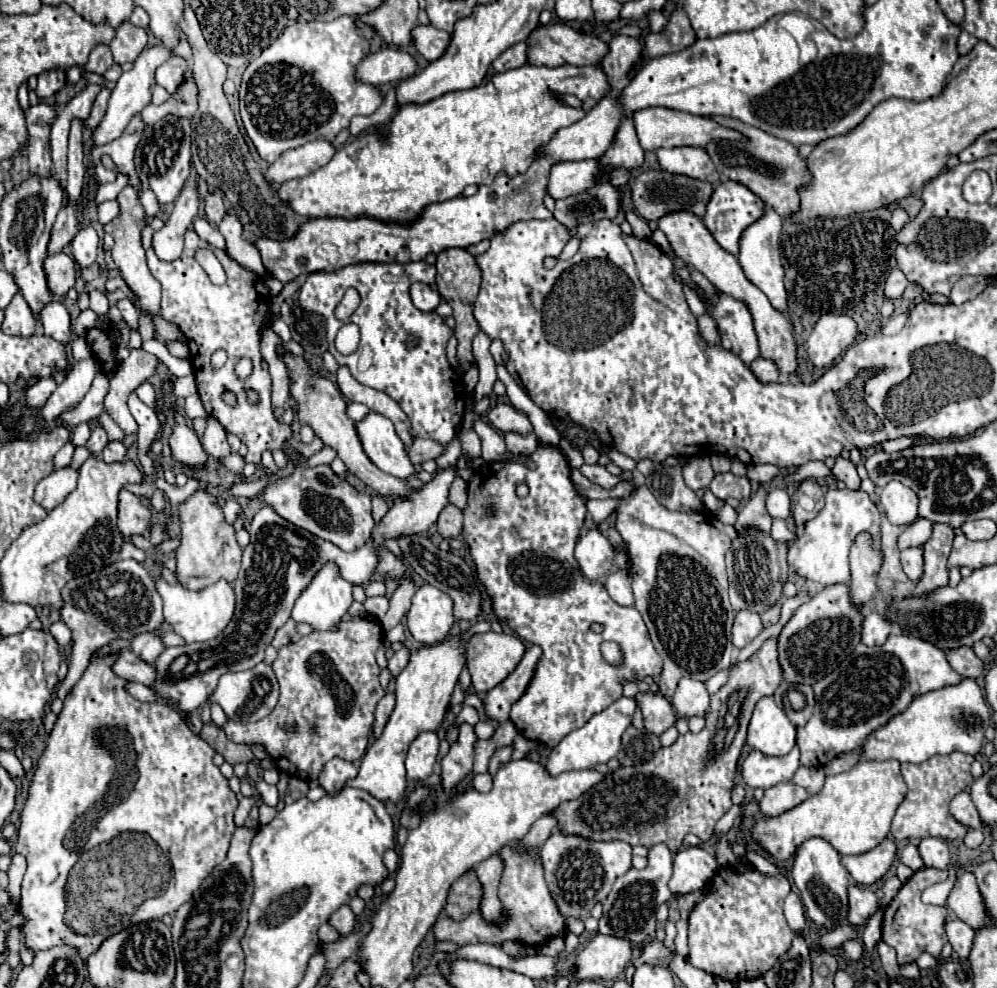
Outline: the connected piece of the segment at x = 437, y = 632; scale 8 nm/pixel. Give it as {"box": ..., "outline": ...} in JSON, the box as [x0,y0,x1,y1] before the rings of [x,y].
{"box":[407,584,453,644],"outline":[[[421,584],[407,612],[407,628],[421,644],[441,642],[453,628],[453,600],[431,584]]]}

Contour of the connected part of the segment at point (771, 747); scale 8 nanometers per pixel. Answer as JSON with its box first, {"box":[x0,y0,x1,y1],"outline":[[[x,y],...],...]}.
{"box":[747,698,795,756],"outline":[[[761,698],[749,722],[747,744],[765,756],[785,756],[795,746],[795,726],[773,698]]]}

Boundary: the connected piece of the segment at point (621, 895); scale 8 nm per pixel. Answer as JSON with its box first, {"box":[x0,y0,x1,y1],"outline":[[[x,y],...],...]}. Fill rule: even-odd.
{"box":[599,844,673,944],"outline":[[[657,844],[649,848],[649,864],[645,870],[629,870],[627,874],[619,876],[603,904],[603,914],[599,918],[599,934],[615,936],[629,940],[631,944],[645,944],[655,934],[655,912],[657,908],[667,902],[673,894],[669,890],[673,856],[665,844]]]}

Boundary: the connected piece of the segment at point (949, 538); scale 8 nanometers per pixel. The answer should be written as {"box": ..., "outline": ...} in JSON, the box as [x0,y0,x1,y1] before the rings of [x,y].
{"box":[913,524,953,596],"outline":[[[933,524],[933,534],[923,544],[925,572],[915,586],[915,592],[913,592],[915,596],[927,594],[941,586],[947,586],[947,582],[949,582],[947,558],[951,552],[951,544],[953,544],[953,530],[947,524]]]}

